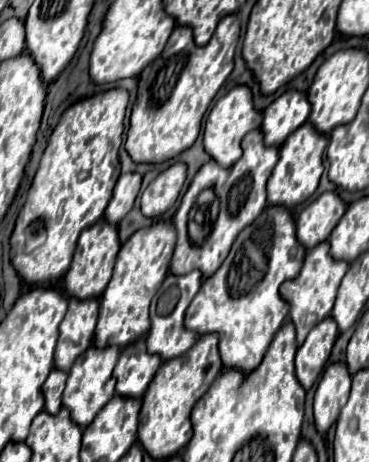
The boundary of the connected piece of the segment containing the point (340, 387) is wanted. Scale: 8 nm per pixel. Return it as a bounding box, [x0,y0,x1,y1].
[315,364,351,434]

